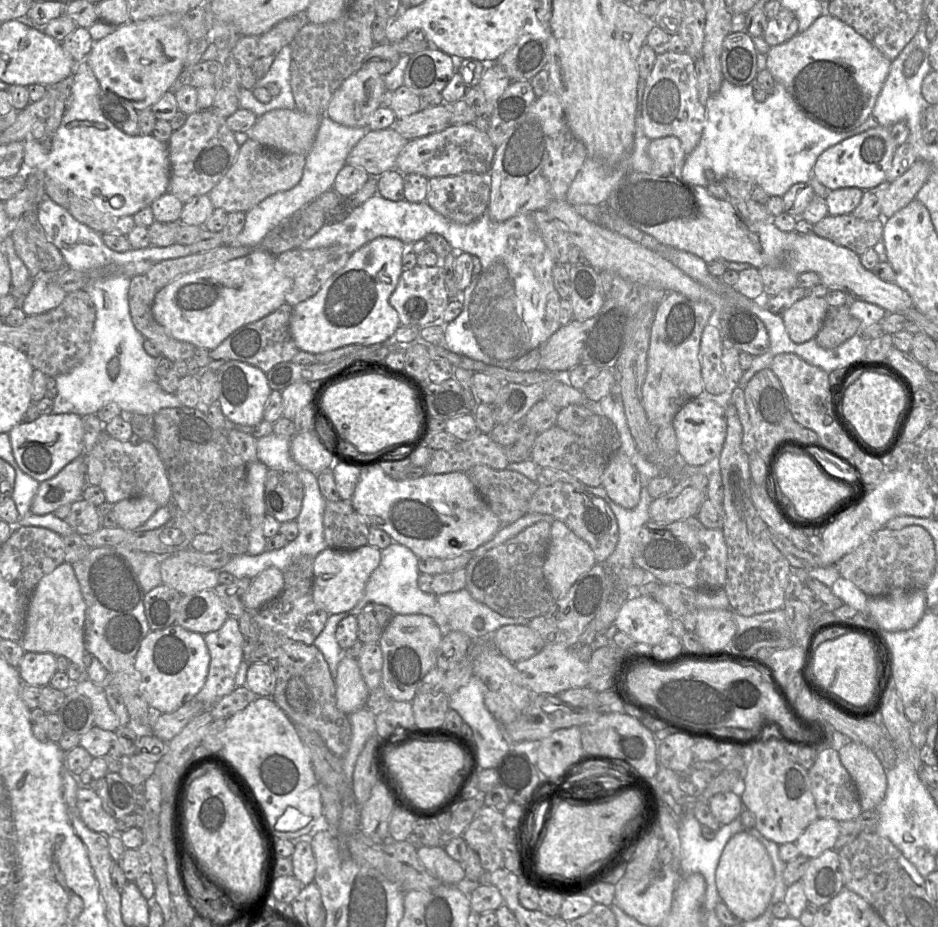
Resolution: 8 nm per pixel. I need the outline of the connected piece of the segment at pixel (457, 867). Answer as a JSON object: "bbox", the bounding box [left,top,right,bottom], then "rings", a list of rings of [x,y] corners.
{"bbox":[417,846,465,884],"rings":[[[421,846],[417,855],[423,866],[443,884],[457,884],[465,878],[463,865],[452,859],[443,847]]]}

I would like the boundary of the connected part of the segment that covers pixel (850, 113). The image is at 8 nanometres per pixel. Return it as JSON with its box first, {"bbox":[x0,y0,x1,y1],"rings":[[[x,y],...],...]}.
{"bbox":[767,13,891,133],"rings":[[[827,13],[819,16],[805,31],[770,47],[767,53],[767,69],[775,82],[784,86],[800,111],[812,121],[837,133],[855,129],[870,116],[890,64],[891,61],[851,26]]]}

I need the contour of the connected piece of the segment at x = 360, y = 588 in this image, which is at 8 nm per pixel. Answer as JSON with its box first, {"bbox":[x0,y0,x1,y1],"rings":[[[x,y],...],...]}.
{"bbox":[312,544,381,615],"rings":[[[366,544],[353,550],[327,547],[314,559],[312,596],[329,615],[351,610],[364,595],[371,573],[379,566],[381,550]]]}

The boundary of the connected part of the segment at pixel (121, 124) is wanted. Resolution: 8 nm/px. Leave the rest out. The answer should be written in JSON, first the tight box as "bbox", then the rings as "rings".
{"bbox":[98,90,141,136],"rings":[[[109,90],[98,93],[98,108],[102,115],[115,127],[130,136],[141,134],[138,123],[138,111],[132,104]]]}

